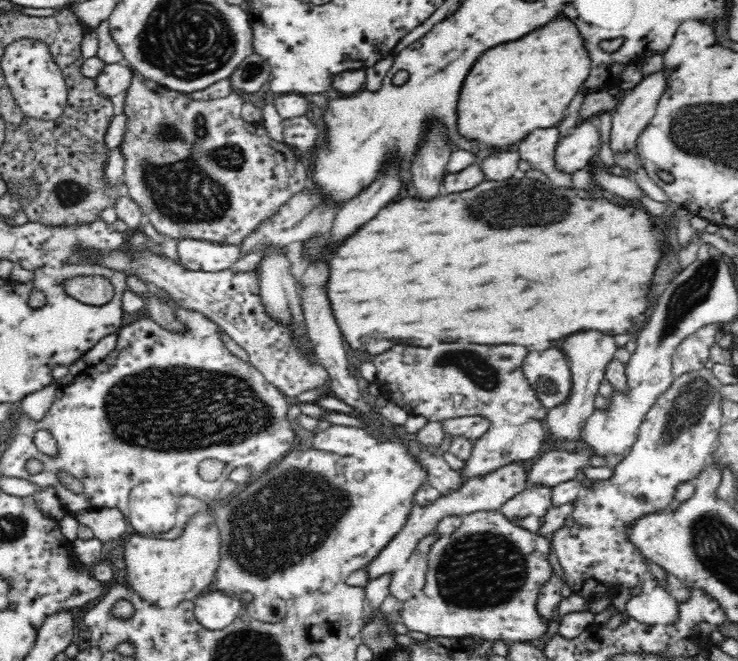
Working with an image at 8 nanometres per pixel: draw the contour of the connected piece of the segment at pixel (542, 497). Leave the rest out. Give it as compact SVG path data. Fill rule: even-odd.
M531 486L510 498L498 510L513 524L536 533L540 530L546 512L553 508L552 488L548 486Z

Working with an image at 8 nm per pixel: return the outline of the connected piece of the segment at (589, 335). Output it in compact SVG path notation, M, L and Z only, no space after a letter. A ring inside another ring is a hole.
M580 330L580 332L574 332L572 336L564 338L562 352L566 355L570 371L572 371L570 380L572 388L570 388L568 398L562 404L556 404L556 406L547 409L544 425L548 432L548 440L550 440L549 436L551 435L560 441L576 442L582 428L584 428L584 423L596 409L594 398L599 394L598 387L604 377L606 364L614 359L617 347L613 336L604 335L603 332L596 332L596 330Z

